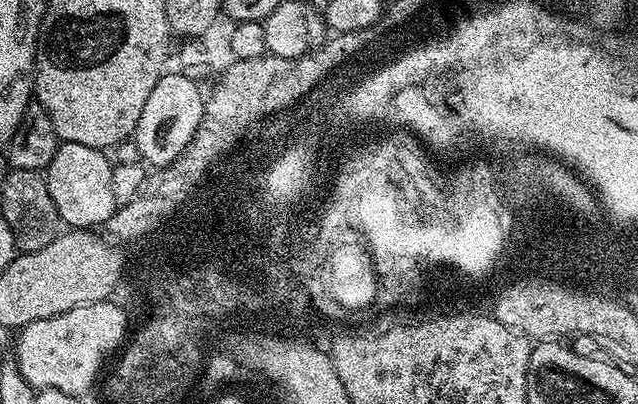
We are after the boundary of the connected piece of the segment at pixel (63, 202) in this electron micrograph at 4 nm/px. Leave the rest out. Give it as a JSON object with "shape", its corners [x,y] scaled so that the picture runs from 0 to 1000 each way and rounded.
{"shape":[[[96,349],[91,356],[77,416],[69,421],[67,436],[74,453],[74,473],[80,473],[80,493],[86,500],[86,522],[92,522],[97,550],[108,567],[146,572],[154,562],[169,559],[171,545],[185,515],[174,463],[177,411],[179,401],[149,364],[130,364],[130,354],[110,349]]]}

